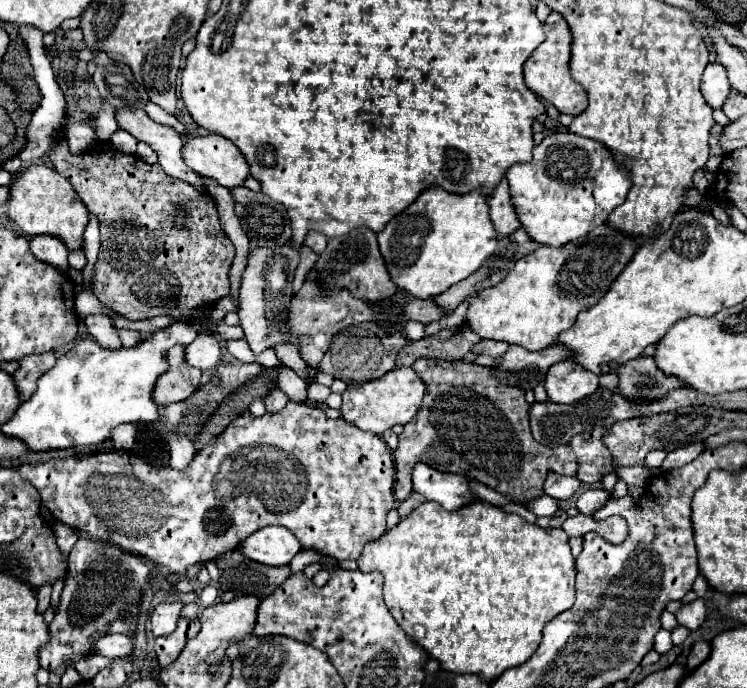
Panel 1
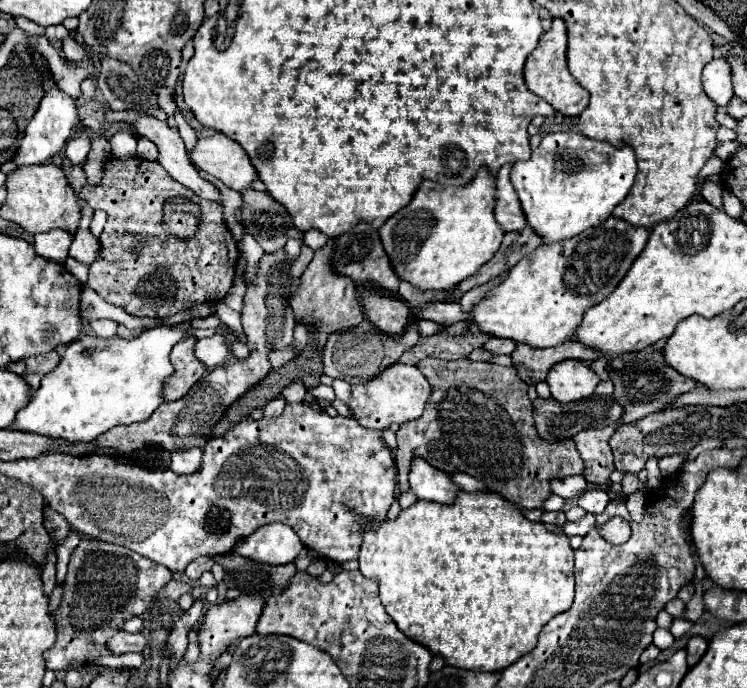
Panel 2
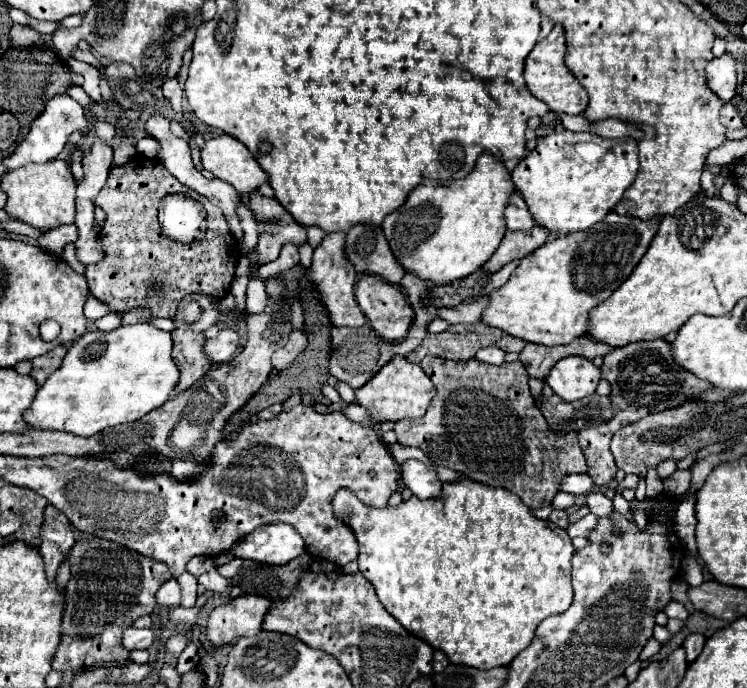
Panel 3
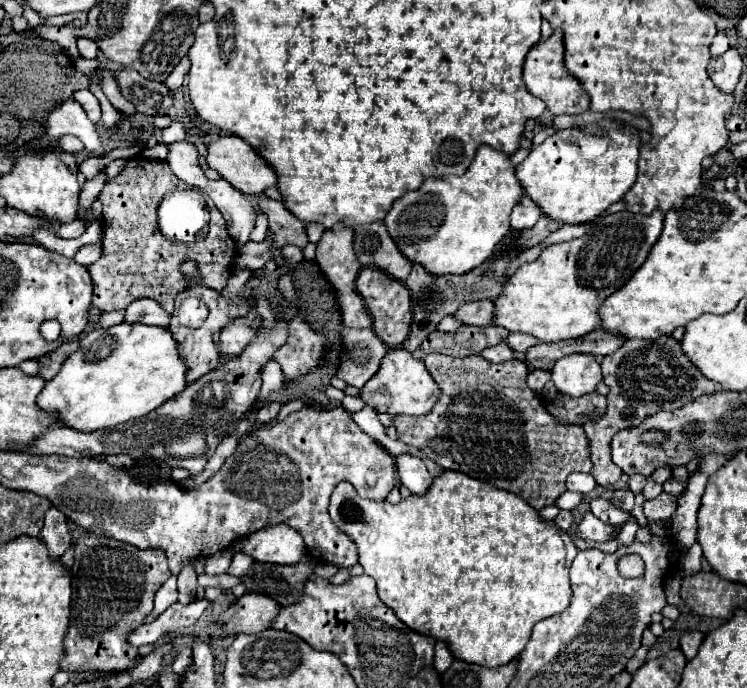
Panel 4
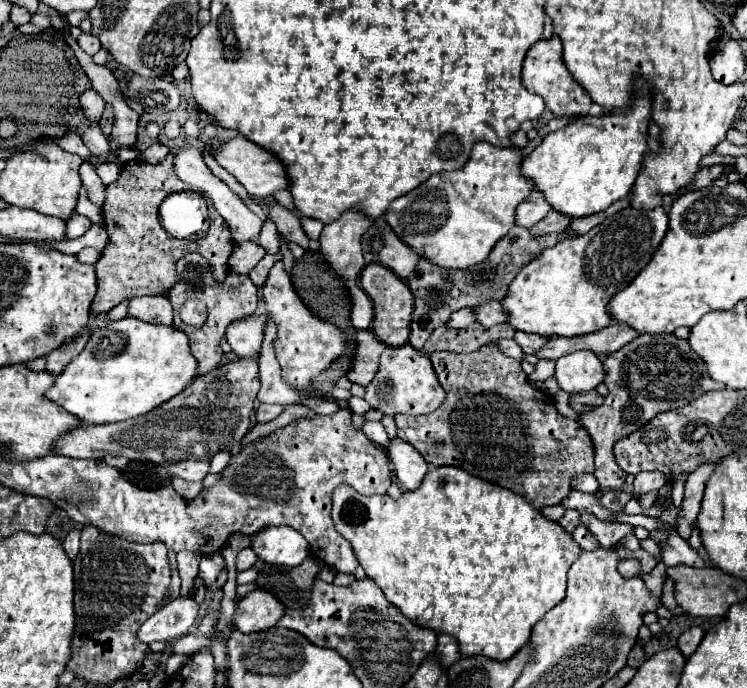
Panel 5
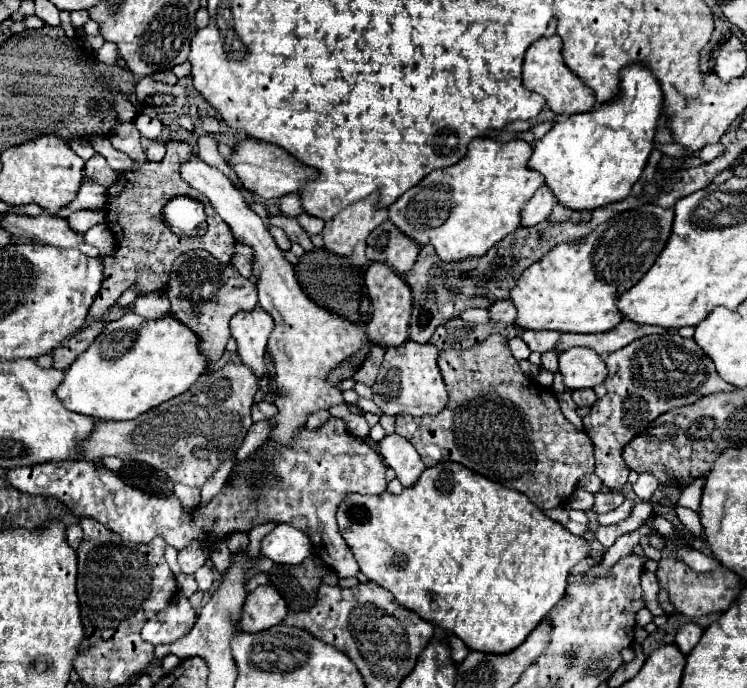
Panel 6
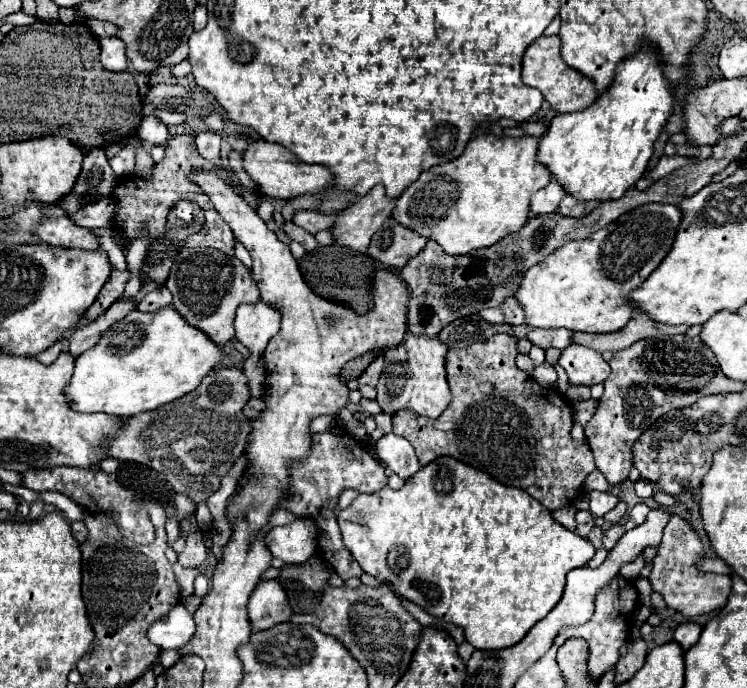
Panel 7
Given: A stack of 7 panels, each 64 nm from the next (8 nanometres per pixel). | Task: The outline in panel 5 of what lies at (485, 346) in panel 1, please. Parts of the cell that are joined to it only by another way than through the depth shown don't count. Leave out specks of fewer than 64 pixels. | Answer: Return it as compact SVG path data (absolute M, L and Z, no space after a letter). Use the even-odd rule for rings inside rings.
M516 332L514 340L522 346L522 350L524 350L526 354L538 352L538 350L544 348L546 342L548 342L548 338L544 338L544 336L538 336L538 334L524 334L524 332Z

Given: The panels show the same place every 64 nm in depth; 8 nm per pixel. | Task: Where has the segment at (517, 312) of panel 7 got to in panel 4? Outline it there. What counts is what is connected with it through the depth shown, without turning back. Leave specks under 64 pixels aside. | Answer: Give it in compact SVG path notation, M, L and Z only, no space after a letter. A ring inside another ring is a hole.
M480 300L480 302L468 302L464 304L456 314L458 320L464 324L476 324L476 326L490 326L494 322L494 302Z

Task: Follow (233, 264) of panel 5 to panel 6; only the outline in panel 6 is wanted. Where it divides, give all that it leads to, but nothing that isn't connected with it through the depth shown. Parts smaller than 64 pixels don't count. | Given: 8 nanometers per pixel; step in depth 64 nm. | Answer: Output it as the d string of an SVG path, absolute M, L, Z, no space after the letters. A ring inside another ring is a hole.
M238 244L232 262L236 264L236 268L240 268L240 272L242 272L246 278L250 278L250 274L252 274L252 268L250 268L250 266L252 266L252 252L248 252L248 248L244 248L242 244Z

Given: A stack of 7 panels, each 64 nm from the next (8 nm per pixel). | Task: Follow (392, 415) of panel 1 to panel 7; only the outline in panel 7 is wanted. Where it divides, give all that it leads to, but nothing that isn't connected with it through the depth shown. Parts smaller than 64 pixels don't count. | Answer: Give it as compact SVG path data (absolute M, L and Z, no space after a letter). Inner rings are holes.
M412 332L406 334L406 340L384 352L384 370L380 376L378 390L378 404L386 414L394 414L402 408L418 412L422 416L434 418L440 416L446 406L450 404L450 388L446 380L446 354L448 346L440 340L440 336L414 336Z

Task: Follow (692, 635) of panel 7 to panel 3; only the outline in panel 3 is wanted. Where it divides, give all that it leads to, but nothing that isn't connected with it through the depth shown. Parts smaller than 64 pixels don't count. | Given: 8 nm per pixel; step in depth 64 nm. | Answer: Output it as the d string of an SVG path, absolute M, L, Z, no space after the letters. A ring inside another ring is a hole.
M688 634L688 636L686 636L682 648L686 650L686 658L688 658L688 662L694 662L694 660L698 658L698 654L702 652L704 642L706 642L706 638L704 638L702 634Z

